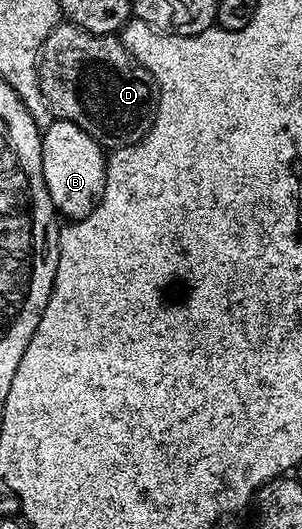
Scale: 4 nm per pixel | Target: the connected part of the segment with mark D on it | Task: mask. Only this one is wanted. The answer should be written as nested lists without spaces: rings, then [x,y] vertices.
[[[68,22],[58,24],[55,30],[51,30],[41,48],[37,77],[50,117],[79,126],[106,150],[137,144],[151,130],[157,113],[157,84],[150,72],[121,45],[116,35],[100,36]]]

